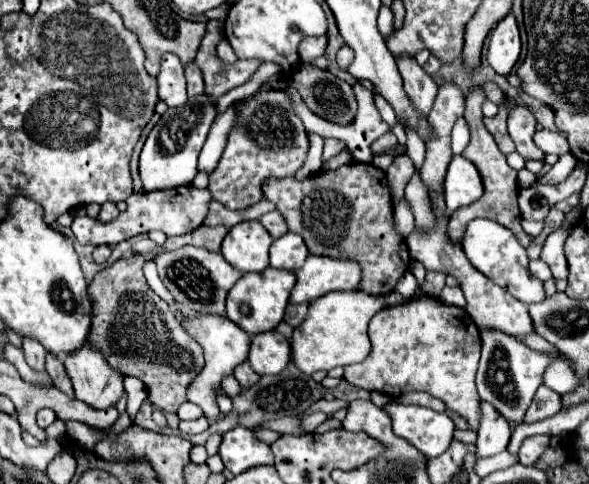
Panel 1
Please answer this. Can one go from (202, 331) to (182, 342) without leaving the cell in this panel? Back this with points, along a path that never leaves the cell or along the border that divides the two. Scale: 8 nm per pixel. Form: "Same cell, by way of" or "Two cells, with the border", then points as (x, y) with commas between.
Two cells, with the border (182, 318), (181, 323), (184, 325), (186, 332), (193, 336), (194, 340), (202, 346), (205, 358), (204, 369), (192, 382), (187, 391), (187, 397)

